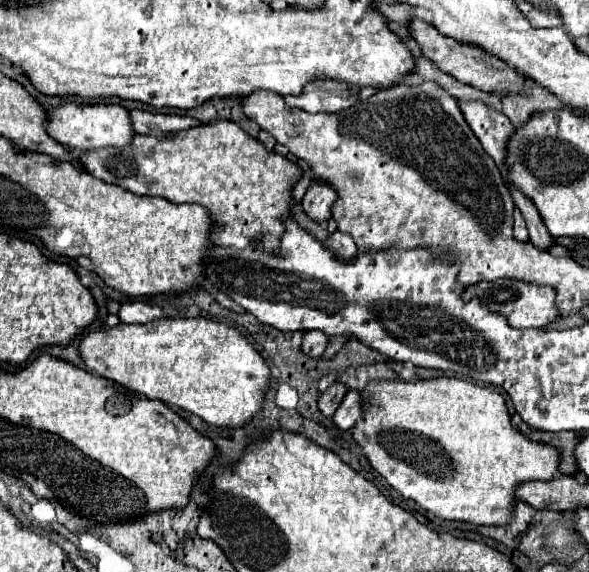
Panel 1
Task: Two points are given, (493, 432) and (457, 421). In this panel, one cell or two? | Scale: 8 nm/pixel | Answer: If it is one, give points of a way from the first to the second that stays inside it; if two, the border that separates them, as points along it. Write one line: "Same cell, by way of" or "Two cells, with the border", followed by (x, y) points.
Same cell, by way of (470, 422)

